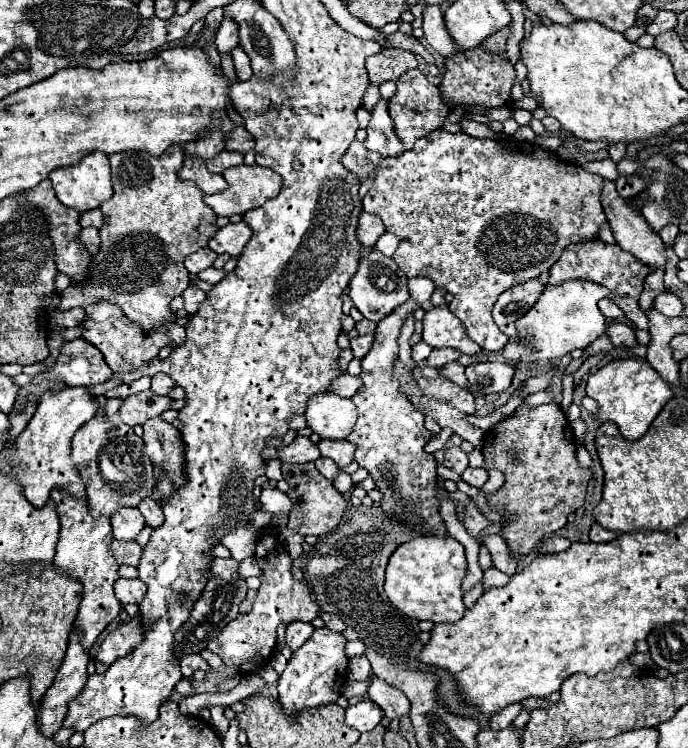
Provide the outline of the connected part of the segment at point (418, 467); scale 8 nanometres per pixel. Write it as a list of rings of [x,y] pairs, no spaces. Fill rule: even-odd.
[[[410,296],[400,304],[392,314],[378,322],[376,338],[362,360],[362,388],[354,394],[352,402],[358,408],[358,420],[348,434],[348,440],[356,444],[354,460],[360,468],[366,468],[374,478],[376,490],[382,494],[382,512],[394,520],[408,526],[412,532],[448,536],[446,524],[440,516],[440,490],[434,482],[436,460],[432,454],[424,452],[424,446],[432,434],[424,428],[424,416],[418,412],[408,398],[400,392],[398,380],[392,376],[394,362],[398,358],[398,336],[404,326],[404,320],[418,308],[416,300]]]

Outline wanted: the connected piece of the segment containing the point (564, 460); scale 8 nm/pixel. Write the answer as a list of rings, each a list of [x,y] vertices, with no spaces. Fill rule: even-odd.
[[[550,402],[550,404],[536,406],[536,408],[520,406],[512,416],[500,420],[484,434],[482,454],[484,454],[484,470],[494,468],[506,476],[504,484],[496,492],[488,494],[486,498],[488,498],[488,506],[500,516],[514,516],[512,520],[502,524],[502,530],[500,530],[500,536],[506,540],[512,558],[528,556],[540,540],[544,540],[548,534],[560,530],[566,524],[566,518],[570,512],[574,512],[576,508],[584,504],[590,470],[582,468],[576,460],[576,440],[558,404]],[[512,452],[518,456],[516,460],[510,456]]]

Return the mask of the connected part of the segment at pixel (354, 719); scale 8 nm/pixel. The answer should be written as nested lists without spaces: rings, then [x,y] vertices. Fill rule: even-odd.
[[[370,698],[350,706],[346,710],[346,724],[356,728],[358,732],[368,732],[372,728],[376,728],[384,718],[384,712],[378,704],[374,704]]]

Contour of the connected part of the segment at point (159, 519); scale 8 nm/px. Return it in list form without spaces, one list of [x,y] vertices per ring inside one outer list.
[[[146,496],[146,498],[138,504],[138,510],[140,510],[142,516],[146,518],[146,524],[152,526],[152,528],[158,528],[158,526],[164,522],[164,514],[162,514],[158,502],[152,500],[150,496]]]

